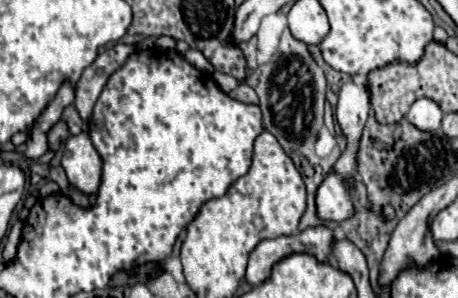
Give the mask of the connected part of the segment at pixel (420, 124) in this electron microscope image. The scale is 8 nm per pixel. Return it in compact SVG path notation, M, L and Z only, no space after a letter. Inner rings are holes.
M418 99L406 119L420 131L426 131L426 133L436 133L440 129L440 123L442 123L442 111L440 107L436 107L436 103L432 103L432 99Z

